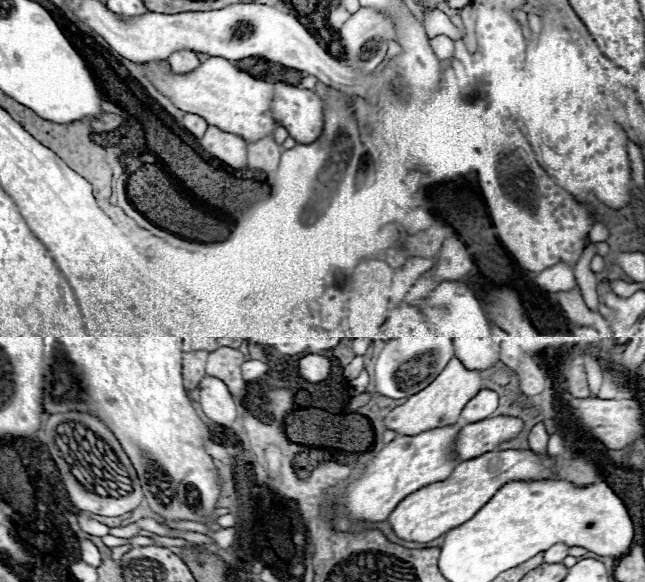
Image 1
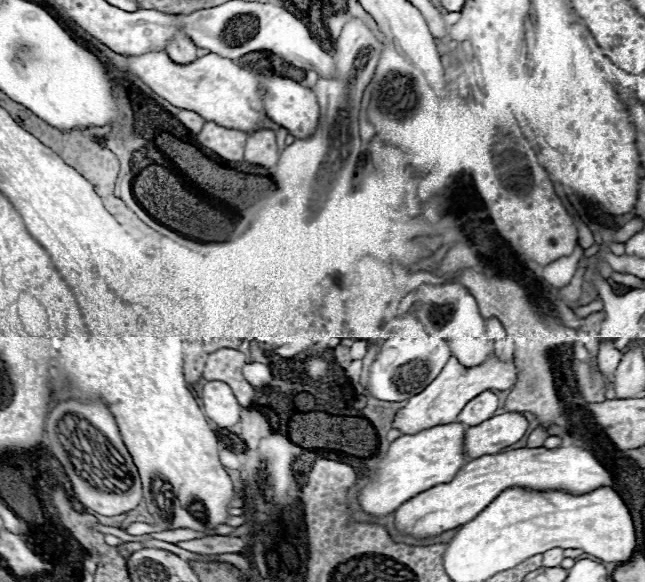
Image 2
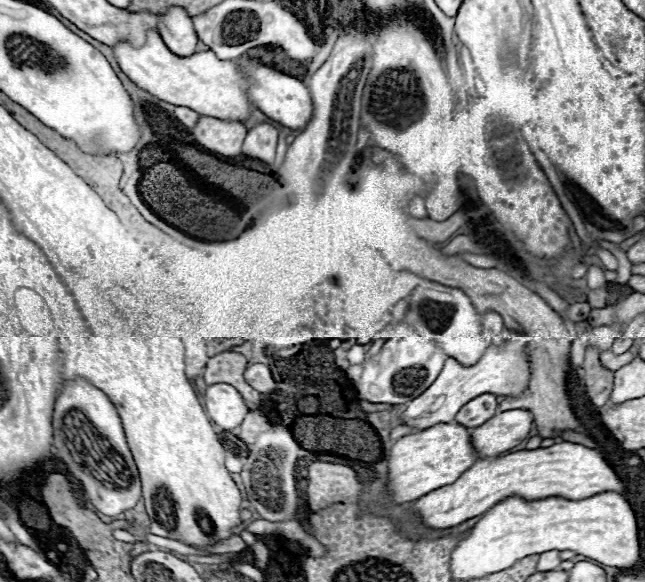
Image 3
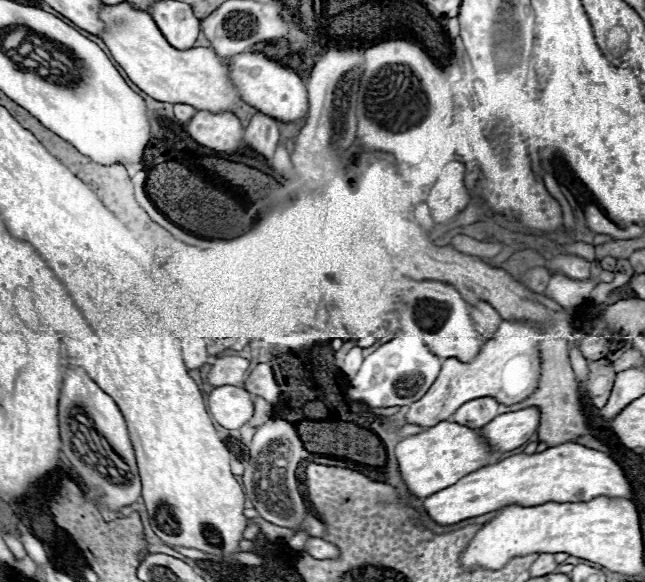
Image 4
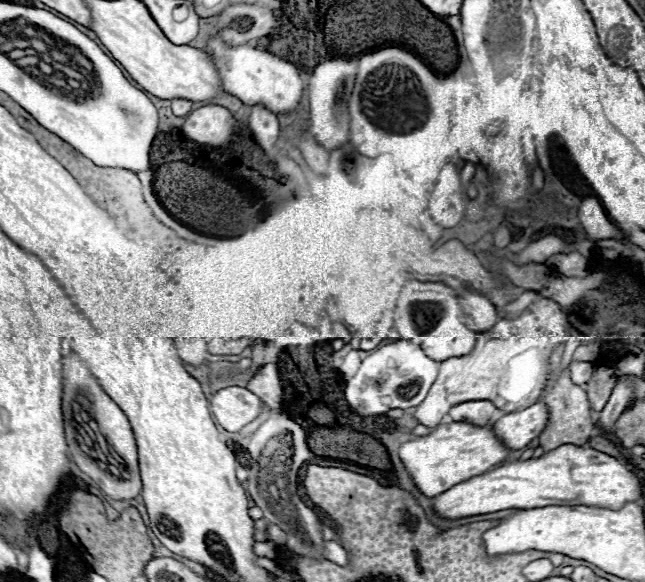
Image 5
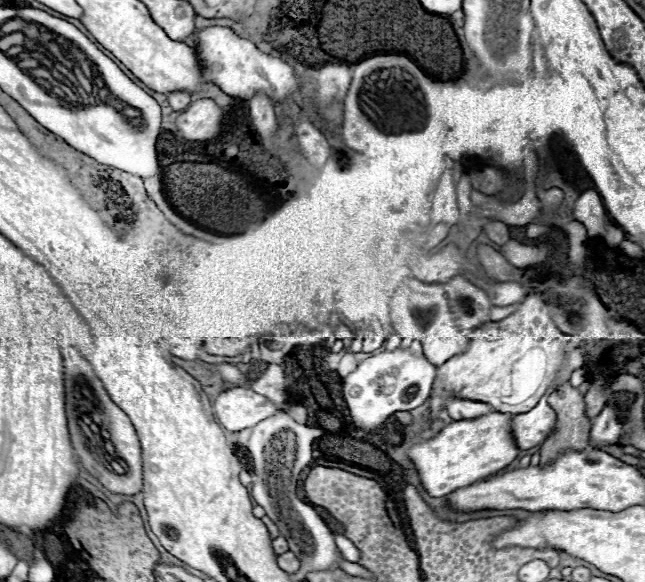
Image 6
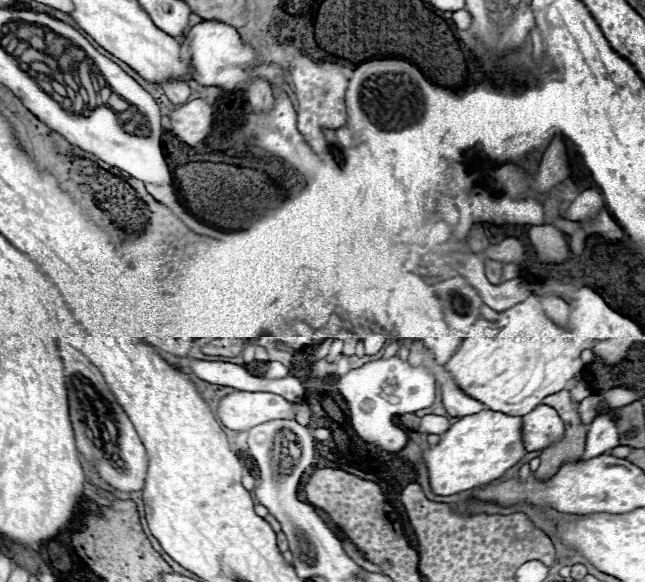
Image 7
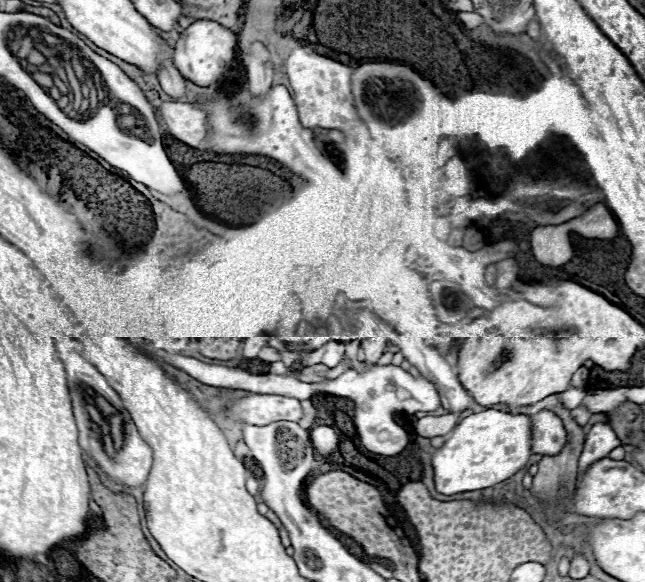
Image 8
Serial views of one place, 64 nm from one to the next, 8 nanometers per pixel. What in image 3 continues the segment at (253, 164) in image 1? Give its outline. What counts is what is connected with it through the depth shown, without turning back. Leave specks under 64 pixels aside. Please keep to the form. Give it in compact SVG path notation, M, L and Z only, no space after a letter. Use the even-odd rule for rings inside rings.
M260 122L248 130L242 150L246 156L258 158L258 160L270 164L270 162L274 162L276 142L278 142L278 130L268 122Z

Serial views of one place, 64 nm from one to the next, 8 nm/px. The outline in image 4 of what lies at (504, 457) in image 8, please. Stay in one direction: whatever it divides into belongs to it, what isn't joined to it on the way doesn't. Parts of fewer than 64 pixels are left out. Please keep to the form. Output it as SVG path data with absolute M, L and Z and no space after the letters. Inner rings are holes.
M452 422L436 424L422 434L404 438L396 446L396 458L402 478L408 484L410 492L418 498L428 498L436 494L436 490L444 490L456 484L460 478L464 478L464 474L480 470L480 466L488 466L490 460L498 458L498 454L500 452L494 452L478 430Z

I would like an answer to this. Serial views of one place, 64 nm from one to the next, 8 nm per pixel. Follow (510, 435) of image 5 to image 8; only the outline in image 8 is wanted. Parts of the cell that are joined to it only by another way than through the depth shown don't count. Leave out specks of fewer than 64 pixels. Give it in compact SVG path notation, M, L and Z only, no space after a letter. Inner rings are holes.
M552 412L532 414L532 452L534 454L560 454L566 442L562 420Z

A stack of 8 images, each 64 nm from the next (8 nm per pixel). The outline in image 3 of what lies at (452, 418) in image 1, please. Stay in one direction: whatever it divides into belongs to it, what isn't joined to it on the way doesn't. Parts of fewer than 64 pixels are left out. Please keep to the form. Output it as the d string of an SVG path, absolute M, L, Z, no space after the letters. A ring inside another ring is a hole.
M504 328L500 338L506 342L504 346L488 346L488 350L484 352L484 356L472 364L472 366L462 366L456 360L446 360L440 376L434 380L434 384L420 394L418 398L414 398L406 412L402 414L400 422L418 430L424 430L428 426L436 426L440 422L452 422L452 418L456 416L456 412L470 402L476 396L482 394L496 394L496 396L520 396L526 388L528 388L528 378L530 378L530 358L528 358L528 336L522 332L514 332Z

